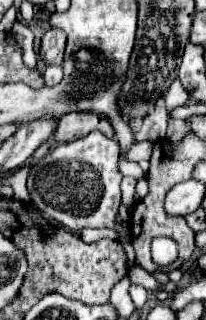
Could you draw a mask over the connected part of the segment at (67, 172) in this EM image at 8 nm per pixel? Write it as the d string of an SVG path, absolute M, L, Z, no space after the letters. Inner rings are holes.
M99 130L85 138L57 144L55 152L47 154L39 166L31 168L27 188L31 192L31 204L39 212L53 220L59 228L79 232L83 228L115 228L117 208L121 204L121 172L117 168L119 144ZM39 174L39 194L35 194L35 180Z

